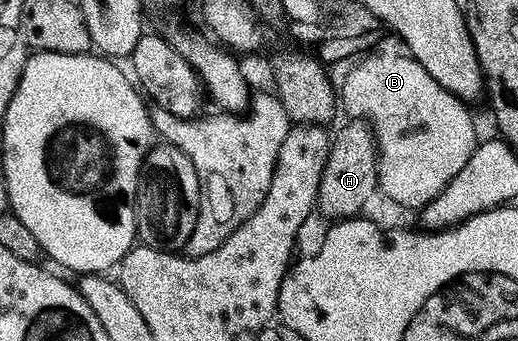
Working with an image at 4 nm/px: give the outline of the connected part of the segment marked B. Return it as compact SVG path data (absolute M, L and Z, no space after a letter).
M378 53L359 58L353 64L355 67L347 73L342 87L340 83L340 107L370 124L378 144L378 186L381 194L386 194L402 207L421 209L450 184L452 177L456 177L464 165L468 165L468 157L472 157L477 144L472 111L466 108L469 106L463 100L448 93L448 89L444 89L444 85L440 85L440 81L436 81L436 77L432 77L432 73L428 73L424 65L410 58L409 54L374 54Z

